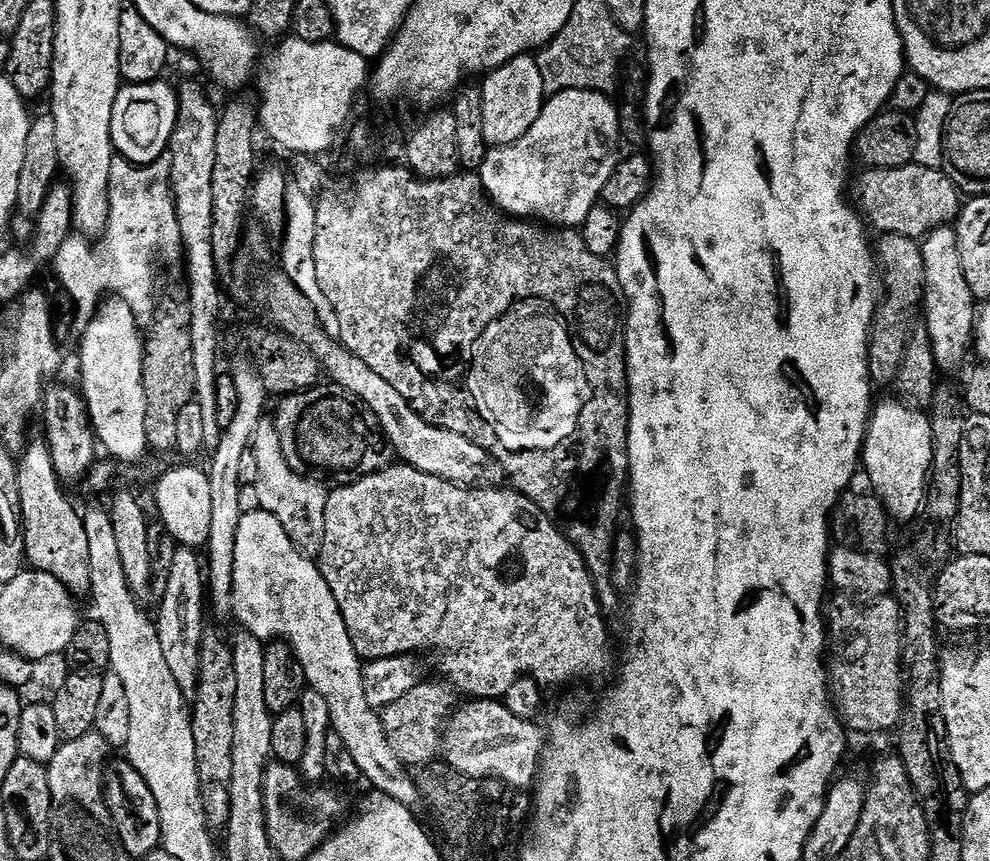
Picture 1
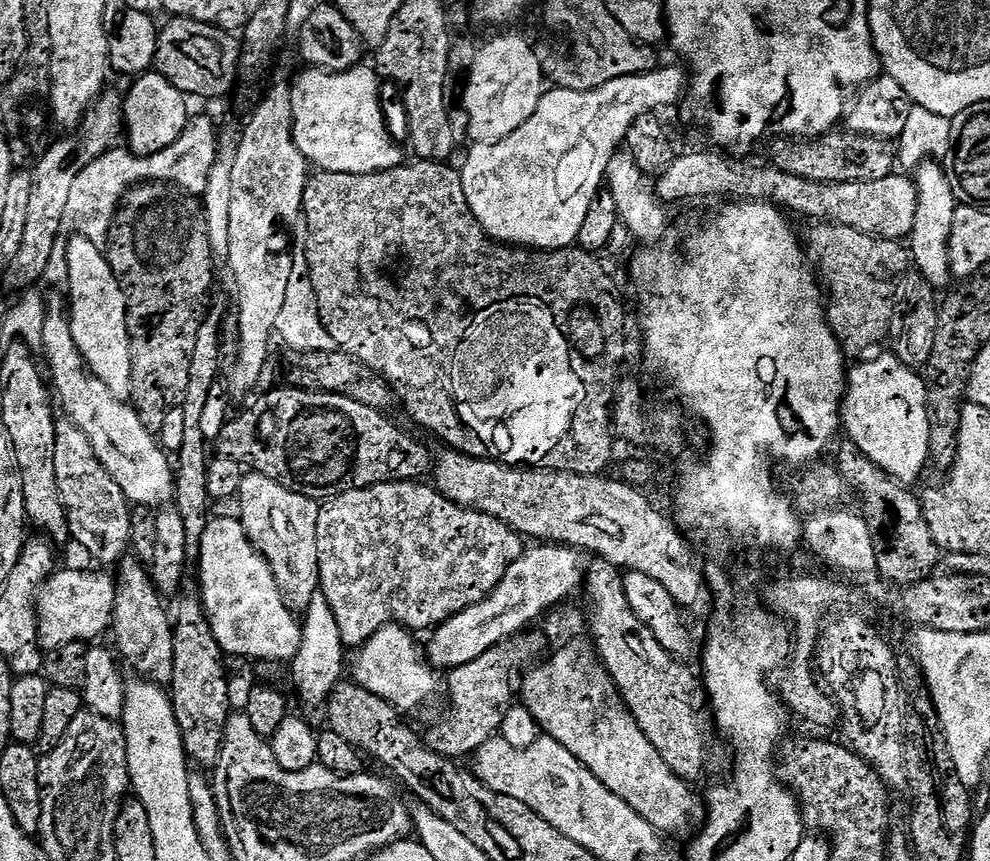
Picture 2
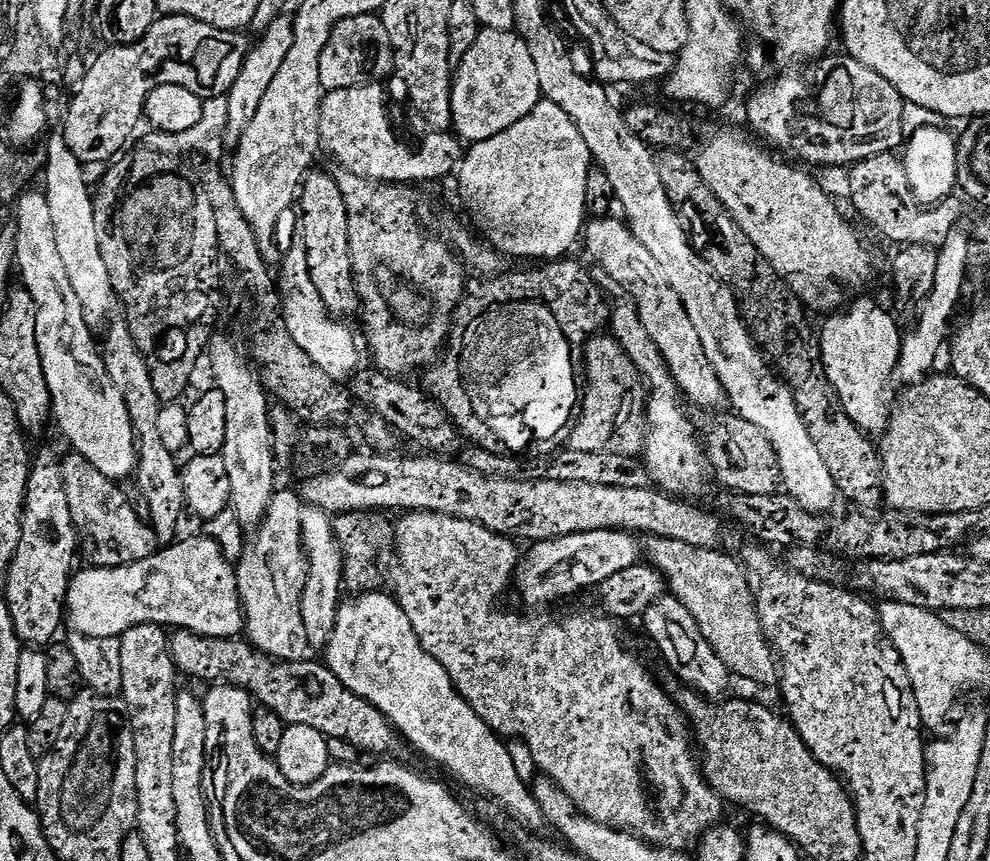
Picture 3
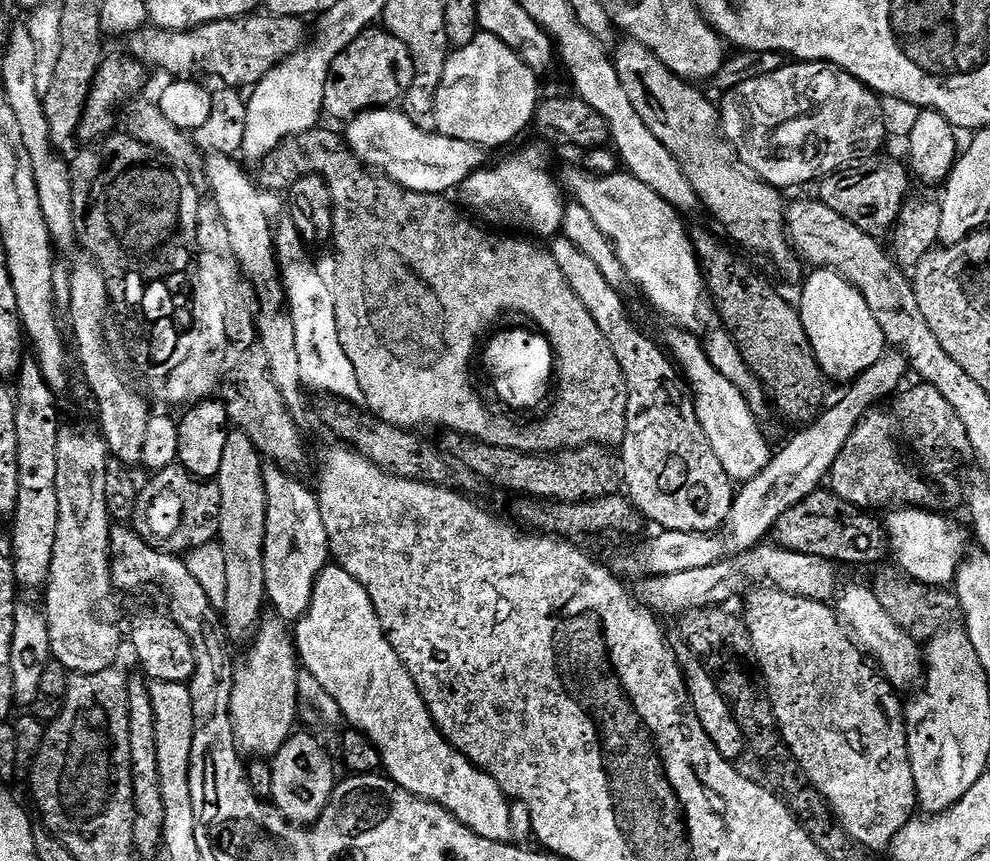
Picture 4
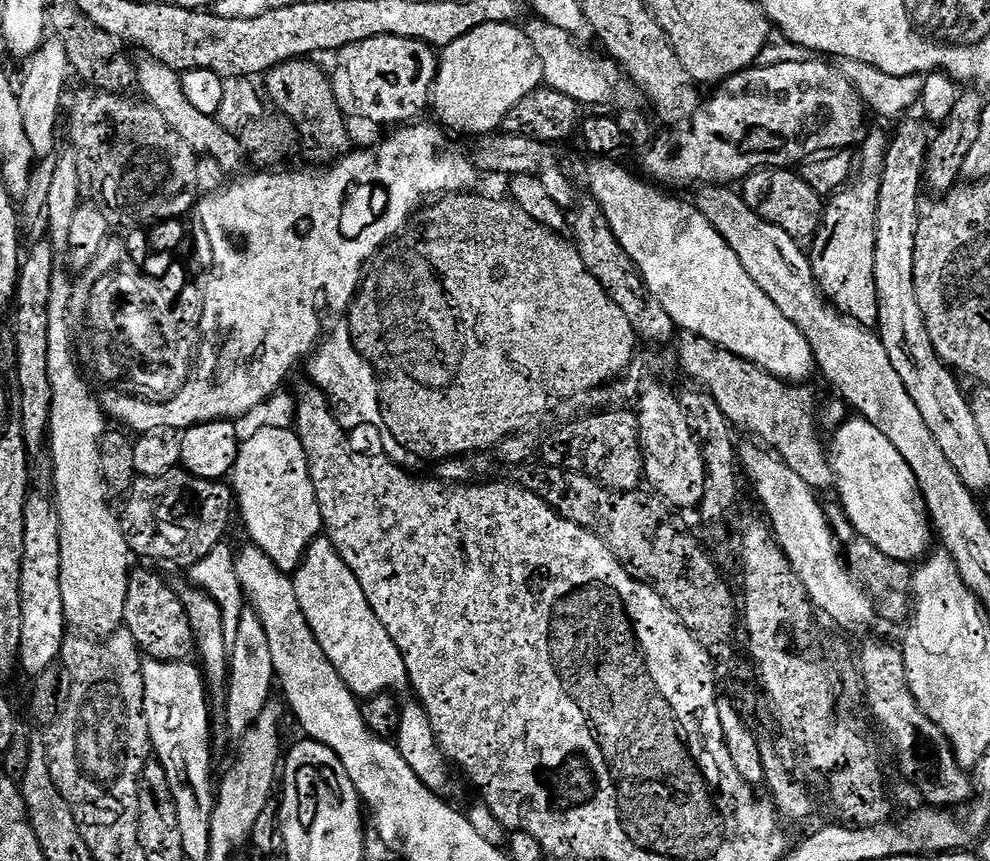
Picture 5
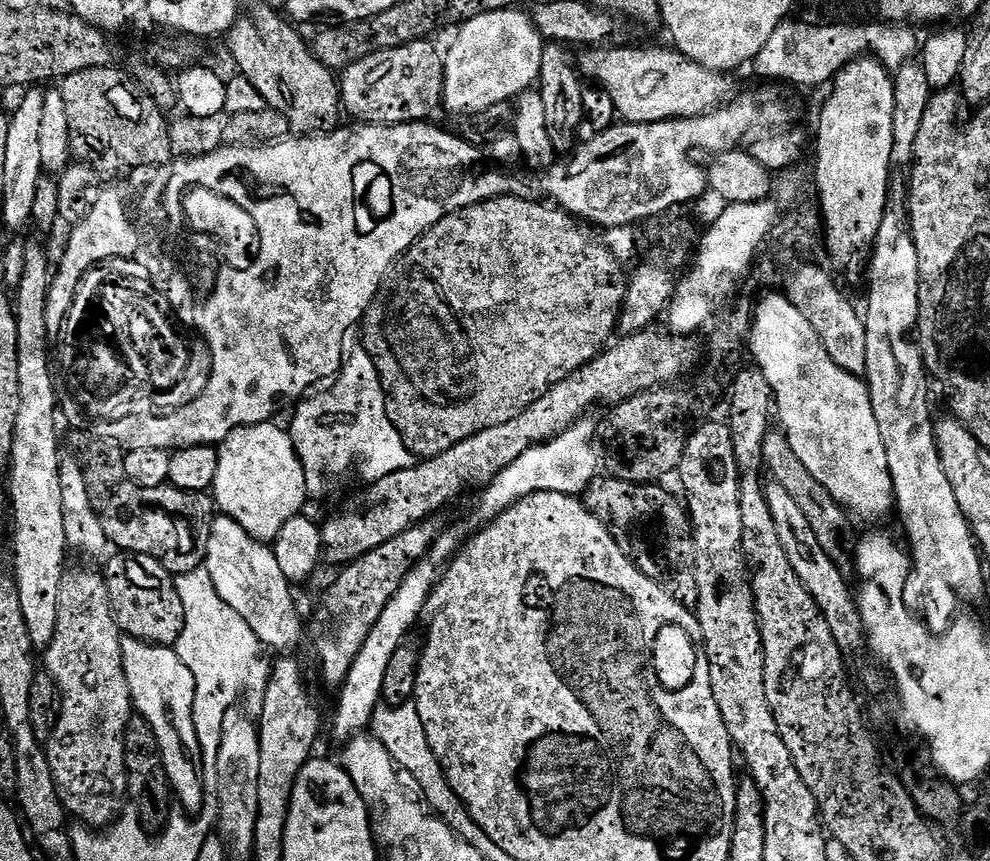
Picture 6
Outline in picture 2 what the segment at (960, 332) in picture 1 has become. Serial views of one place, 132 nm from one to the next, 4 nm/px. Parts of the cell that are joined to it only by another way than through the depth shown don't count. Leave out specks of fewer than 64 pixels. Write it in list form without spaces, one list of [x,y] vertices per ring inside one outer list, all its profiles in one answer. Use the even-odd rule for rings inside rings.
[[[935,159],[919,164],[914,169],[914,179],[918,190],[918,212],[914,214],[914,230],[910,237],[910,260],[915,271],[922,273],[933,288],[944,290],[949,287],[948,280],[953,279],[952,267],[948,261],[948,242],[958,201],[952,193],[948,175],[944,173],[943,163]]]

